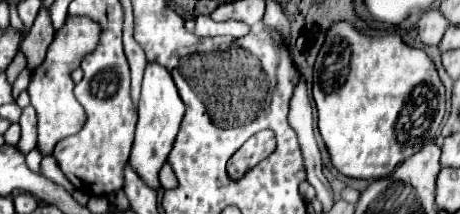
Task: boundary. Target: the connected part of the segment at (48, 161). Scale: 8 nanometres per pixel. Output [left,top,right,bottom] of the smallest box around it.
[39,155,75,193]

